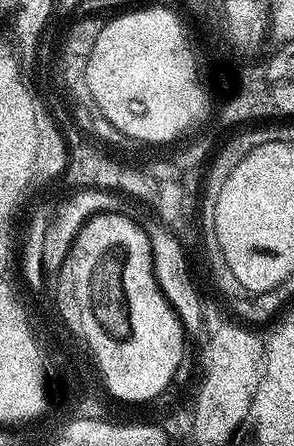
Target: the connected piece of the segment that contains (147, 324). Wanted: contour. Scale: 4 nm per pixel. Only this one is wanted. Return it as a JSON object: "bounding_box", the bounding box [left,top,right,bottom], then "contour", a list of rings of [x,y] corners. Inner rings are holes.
{"bounding_box":[58,212,186,404],"contour":[[[98,212],[78,230],[58,273],[58,290],[62,294],[60,310],[96,348],[98,358],[104,364],[105,379],[102,383],[107,395],[116,400],[129,400],[132,404],[140,404],[143,400],[155,401],[156,396],[169,391],[178,364],[186,353],[184,326],[168,305],[156,280],[152,270],[153,259],[154,249],[148,236],[135,221],[124,212]]]}

